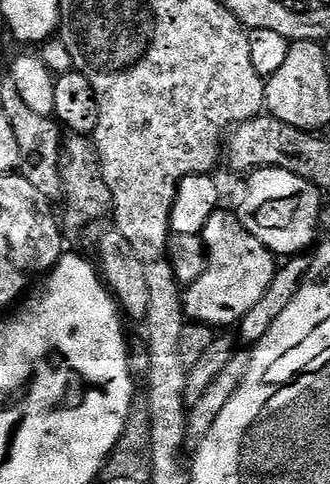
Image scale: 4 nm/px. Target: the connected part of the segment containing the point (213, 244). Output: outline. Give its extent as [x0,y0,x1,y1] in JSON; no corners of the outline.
[183,208,278,328]

